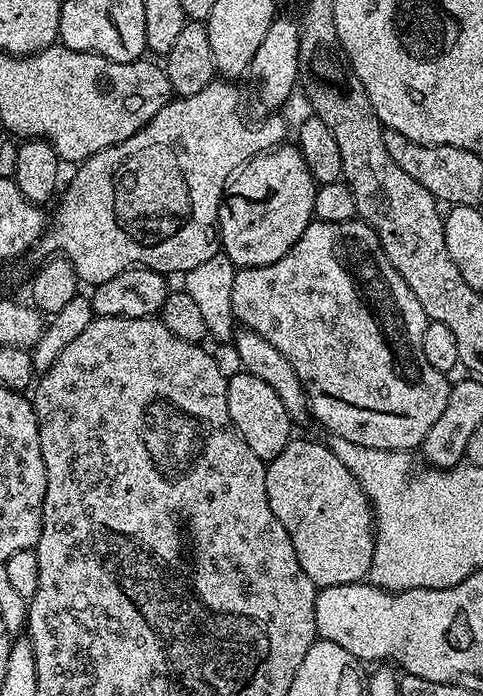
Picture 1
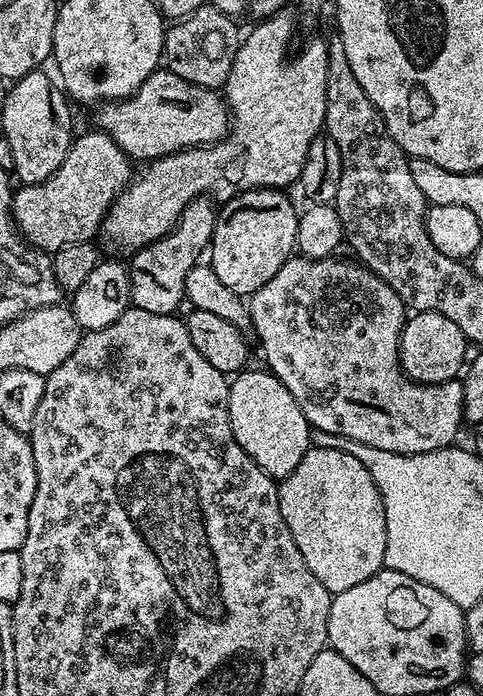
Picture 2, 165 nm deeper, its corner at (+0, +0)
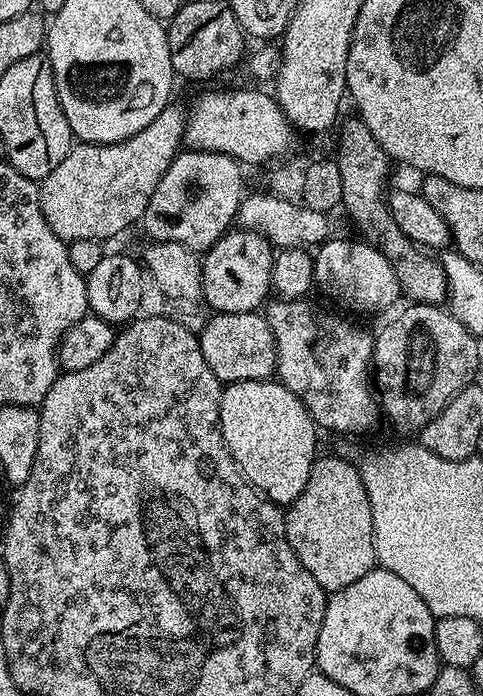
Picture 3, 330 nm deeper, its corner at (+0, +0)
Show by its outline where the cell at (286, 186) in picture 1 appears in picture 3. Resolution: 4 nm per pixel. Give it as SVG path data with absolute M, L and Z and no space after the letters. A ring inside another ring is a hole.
M229 230L202 256L202 297L213 313L255 312L269 299L272 287L274 249L255 230Z

